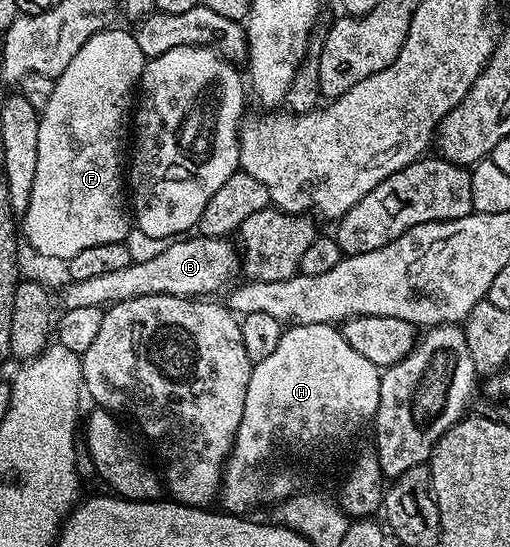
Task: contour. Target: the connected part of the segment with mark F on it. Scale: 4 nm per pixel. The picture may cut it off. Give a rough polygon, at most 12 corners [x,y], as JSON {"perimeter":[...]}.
{"perimeter":[[132,30],[95,33],[40,112],[24,242],[123,243]]}

